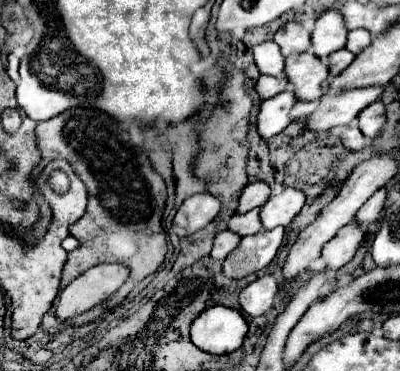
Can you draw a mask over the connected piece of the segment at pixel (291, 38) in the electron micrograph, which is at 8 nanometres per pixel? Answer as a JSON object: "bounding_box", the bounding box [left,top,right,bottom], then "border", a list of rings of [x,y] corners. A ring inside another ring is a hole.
{"bounding_box":[275,22,311,56],"border":[[[287,22],[283,28],[277,30],[275,34],[275,44],[279,44],[281,54],[289,56],[289,54],[299,54],[299,52],[307,52],[311,42],[309,42],[309,32],[299,24],[299,22]]]}

